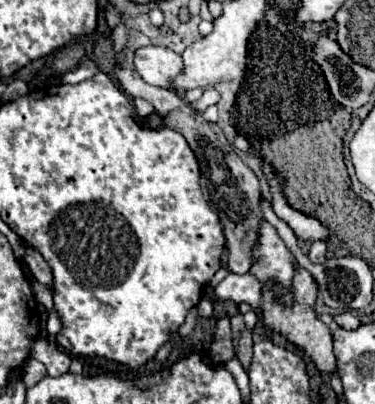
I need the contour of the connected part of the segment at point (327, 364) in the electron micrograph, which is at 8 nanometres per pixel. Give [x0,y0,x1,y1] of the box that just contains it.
[262,268,336,374]

